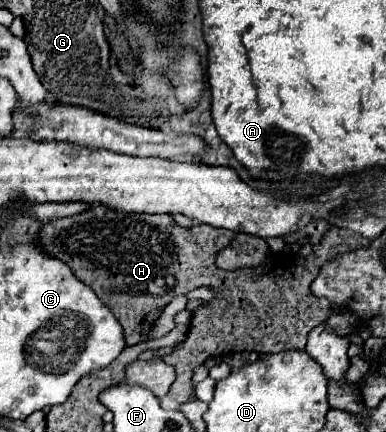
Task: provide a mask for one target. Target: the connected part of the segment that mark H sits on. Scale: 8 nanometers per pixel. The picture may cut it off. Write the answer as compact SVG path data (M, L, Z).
M94 206L78 216L70 218L58 218L42 226L40 230L40 242L42 248L54 258L60 258L66 262L78 280L82 280L86 286L90 286L96 296L112 310L116 320L122 324L126 346L134 346L138 342L148 342L152 338L154 324L158 322L162 310L170 304L170 300L178 294L186 294L194 288L208 286L216 292L216 298L208 300L208 304L194 310L194 318L190 320L190 328L186 338L174 346L172 354L164 356L166 364L172 364L176 368L176 380L168 392L168 396L176 402L188 402L194 392L194 384L190 382L192 372L196 366L204 364L208 358L218 358L232 352L278 352L278 350L304 350L306 346L306 334L316 326L330 318L330 302L326 298L318 298L312 294L310 284L318 276L324 262L333 260L338 254L368 248L370 240L362 238L360 234L333 226L321 239L314 252L298 260L292 254L286 254L286 262L280 260L276 254L268 258L266 264L250 266L250 268L238 268L238 270L220 270L216 266L216 254L222 248L228 248L230 242L236 238L236 234L228 230L218 230L212 226L206 226L206 230L192 230L178 226L170 214L136 214L136 212L118 212L108 206Z

